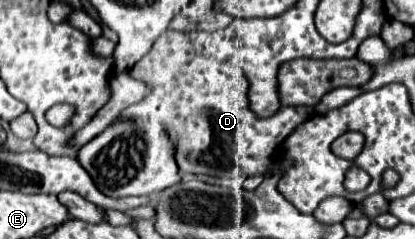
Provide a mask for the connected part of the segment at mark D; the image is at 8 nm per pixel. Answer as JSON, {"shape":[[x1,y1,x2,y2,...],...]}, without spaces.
{"shape":[[167,30,165,34,161,34,153,44,153,48,131,68,133,78,143,80,151,86,151,94,139,104,133,104,127,110,123,110,121,116,123,118,153,116,163,126,167,126,169,134,177,144,177,164,183,174,207,174,217,178,247,178,255,174,265,174,281,142,313,114,313,108,289,106,289,108,281,108,277,114,269,118,255,116,253,110,249,108,249,96,247,96,249,80,245,78,245,72,237,66,205,56,203,52,205,38,207,32]]}

